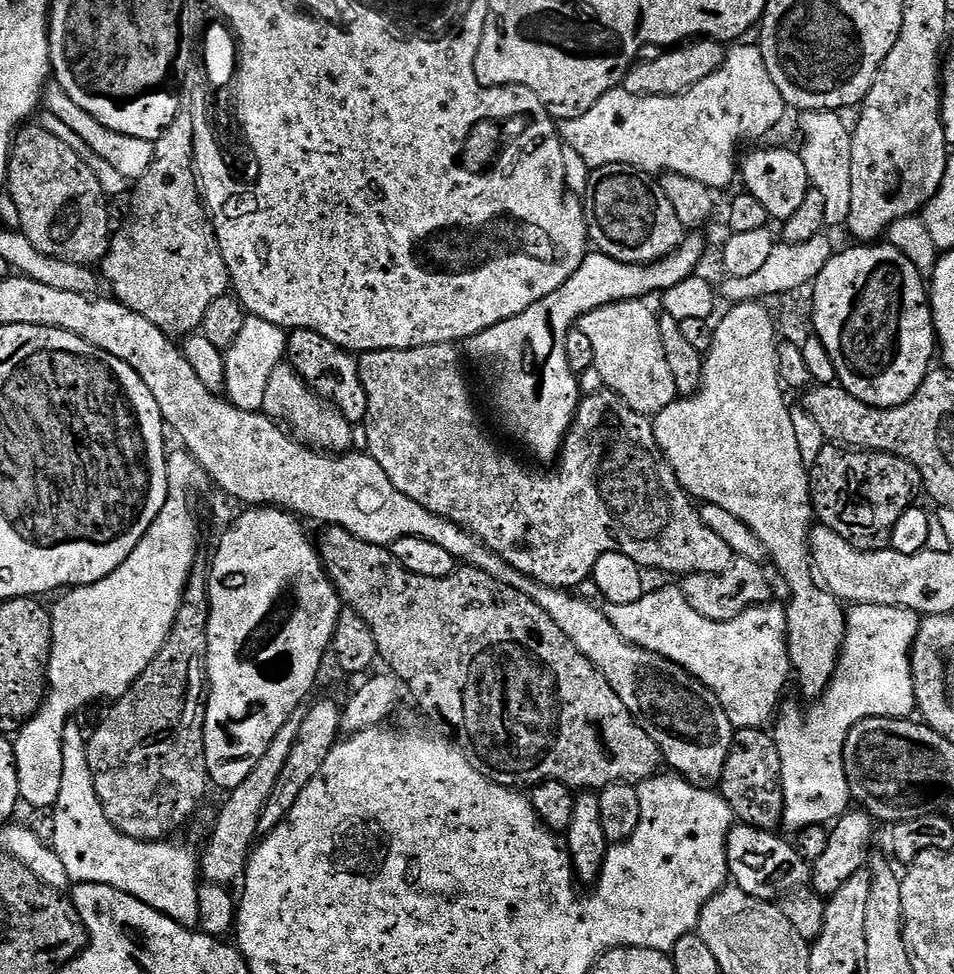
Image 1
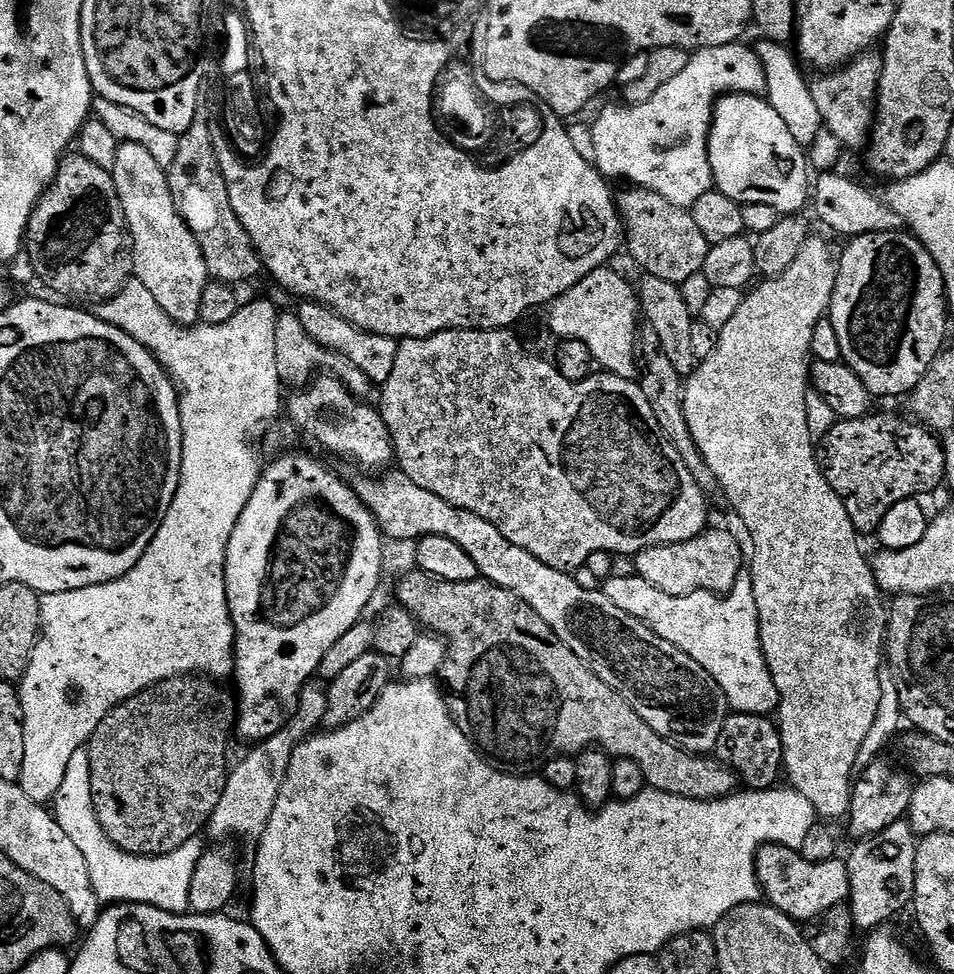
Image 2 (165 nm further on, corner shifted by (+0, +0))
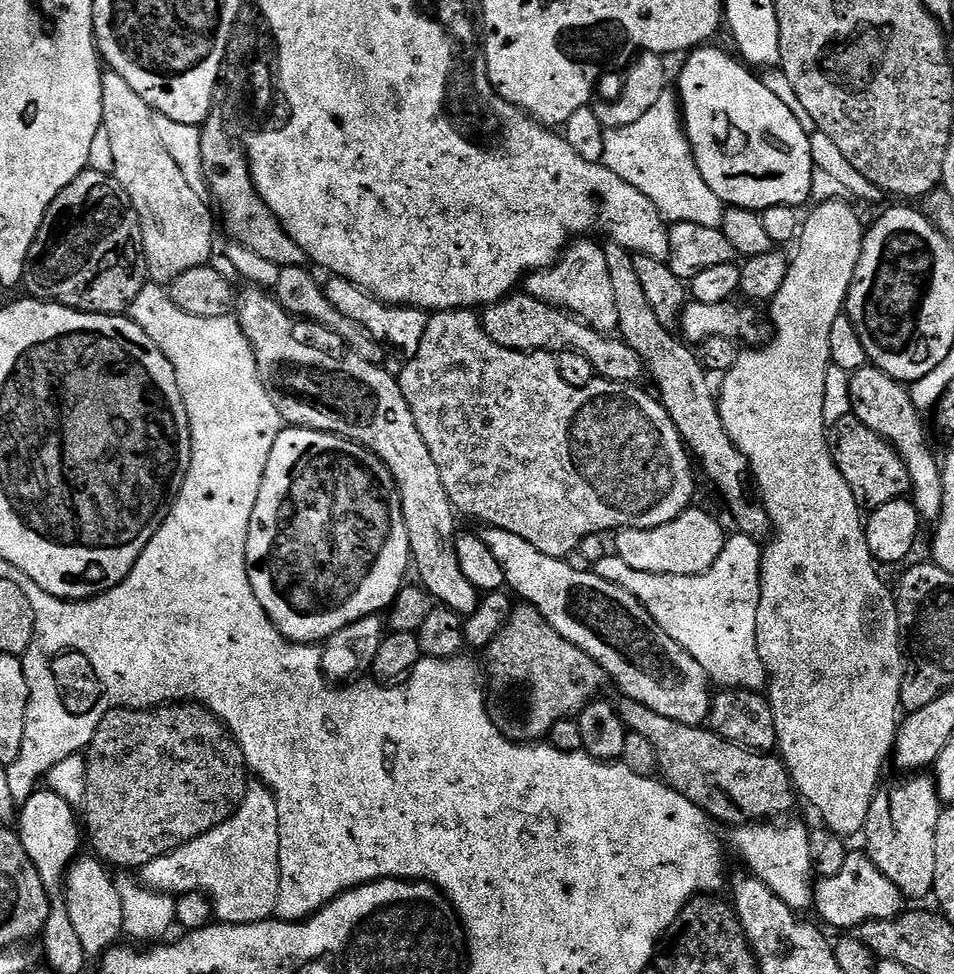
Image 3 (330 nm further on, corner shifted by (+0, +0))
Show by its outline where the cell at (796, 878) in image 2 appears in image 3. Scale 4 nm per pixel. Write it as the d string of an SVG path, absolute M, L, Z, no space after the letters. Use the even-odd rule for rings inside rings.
M849 851L838 874L817 879L814 884L814 912L832 928L859 929L869 920L894 920L905 908L906 897L900 893L898 886L883 876L863 851Z

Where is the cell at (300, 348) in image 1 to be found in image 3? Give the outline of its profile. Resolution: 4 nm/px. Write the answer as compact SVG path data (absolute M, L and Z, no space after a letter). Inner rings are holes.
M329 275L327 279L323 281L326 298L330 298L330 302L334 302L334 306L346 314L346 318L354 318L354 322L361 324L391 359L393 356L399 362L407 362L414 358L414 354L418 354L418 346L422 346L422 334L426 334L428 325L429 313L425 309L386 304L377 296L371 296L362 286L341 276Z

